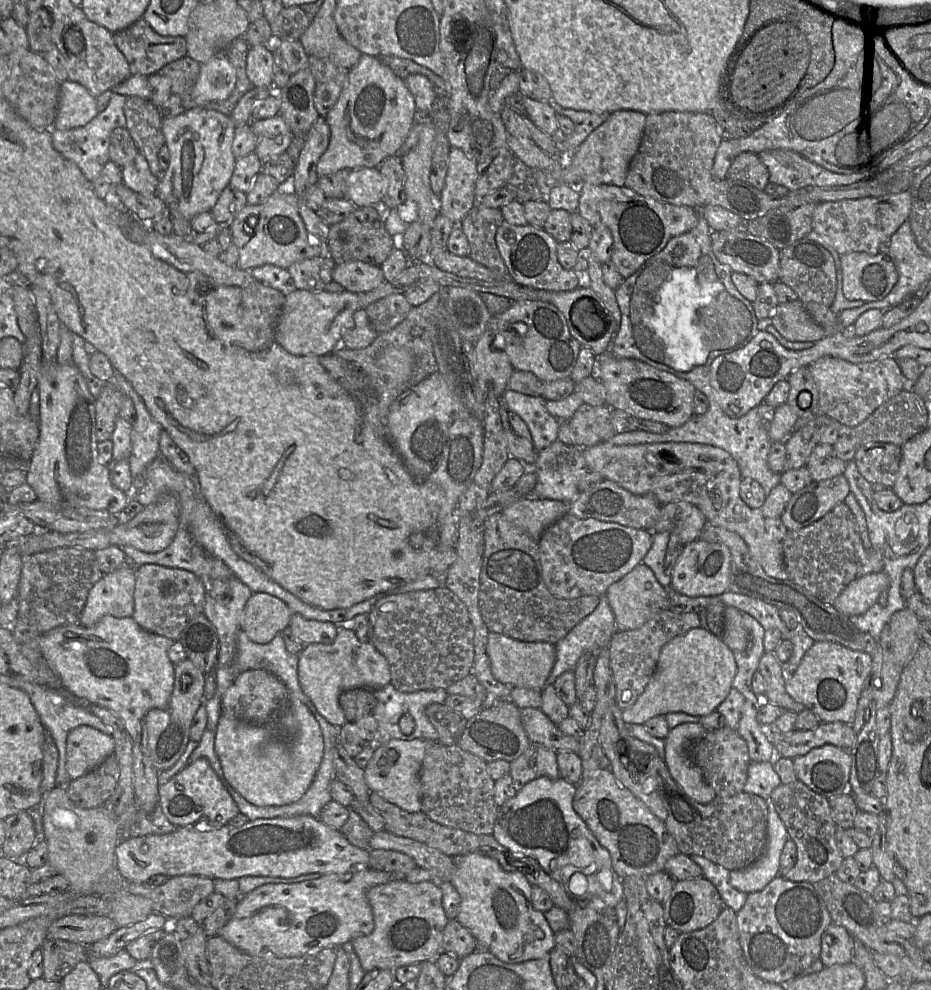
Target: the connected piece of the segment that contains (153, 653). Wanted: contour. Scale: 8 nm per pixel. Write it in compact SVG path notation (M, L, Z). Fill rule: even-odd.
M107 615L91 627L80 623L56 627L39 637L38 649L66 690L91 704L104 707L120 718L134 740L148 711L154 708L164 709L169 704L175 673L168 650L174 642L143 630L131 617L116 618Z

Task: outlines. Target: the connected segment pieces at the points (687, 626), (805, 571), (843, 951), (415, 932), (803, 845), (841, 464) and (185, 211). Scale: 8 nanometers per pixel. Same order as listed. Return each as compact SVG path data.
M667 609L652 617L639 629L617 631L612 635L607 648L616 686L615 701L622 711L631 707L645 690L655 673L663 646L674 637L700 626L701 621L696 611L675 613Z
M845 502L837 504L811 525L788 530L781 542L788 579L825 603L833 604L842 590L855 579L883 571L881 551L864 547L855 517Z
M832 922L822 934L820 960L824 967L854 961L853 939L844 927Z
M395 879L385 884L371 887L367 899L373 911L374 929L367 936L352 940L353 948L365 972L375 969L395 970L402 966L432 961L442 952L443 932L450 921L442 906L442 891L433 881L410 883L405 879Z
M799 779L780 784L772 791L769 799L797 848L794 866L780 876L791 881L816 883L836 873L844 856L836 842L838 827L832 816L829 799L816 793Z
M818 443L813 449L806 467L813 481L820 481L844 474L847 463L838 458L833 445Z
M194 107L178 116L162 118L161 127L170 160L168 168L159 178L157 196L164 202L168 210L177 210L188 220L200 213L210 212L221 192L229 185L235 168L236 158L232 152L235 123L230 116L219 111Z

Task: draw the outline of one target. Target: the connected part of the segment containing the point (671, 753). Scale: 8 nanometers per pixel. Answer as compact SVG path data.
M682 723L670 729L665 738L664 761L672 778L684 792L700 803L708 803L715 790L686 753L689 744L702 739L709 731L700 723Z

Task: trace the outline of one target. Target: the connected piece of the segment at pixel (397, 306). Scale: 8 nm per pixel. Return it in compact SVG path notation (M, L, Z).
M391 294L365 307L368 320L379 334L393 329L408 315L412 306L403 294Z

